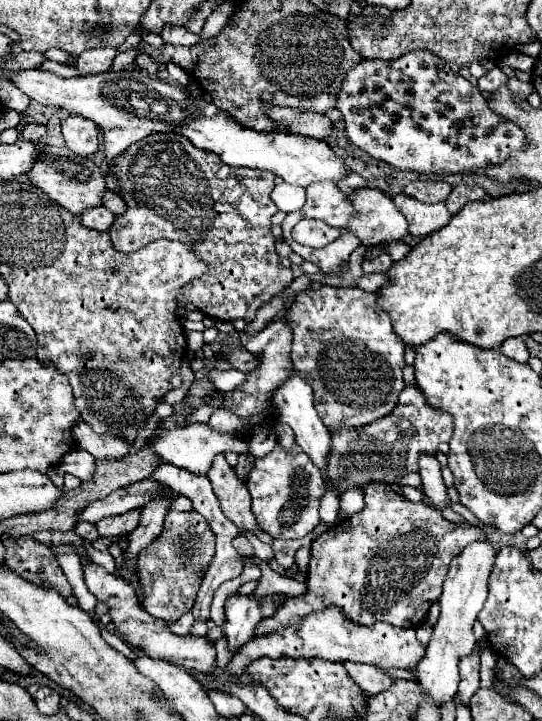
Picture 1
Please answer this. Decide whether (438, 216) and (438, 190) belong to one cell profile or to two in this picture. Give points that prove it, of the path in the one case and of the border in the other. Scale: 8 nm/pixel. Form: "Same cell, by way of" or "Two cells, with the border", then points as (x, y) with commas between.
Two cells, with the border (404, 192), (406, 195), (409, 195), (410, 197), (413, 197), (414, 199), (421, 201), (422, 203), (437, 203), (438, 201), (446, 202)

